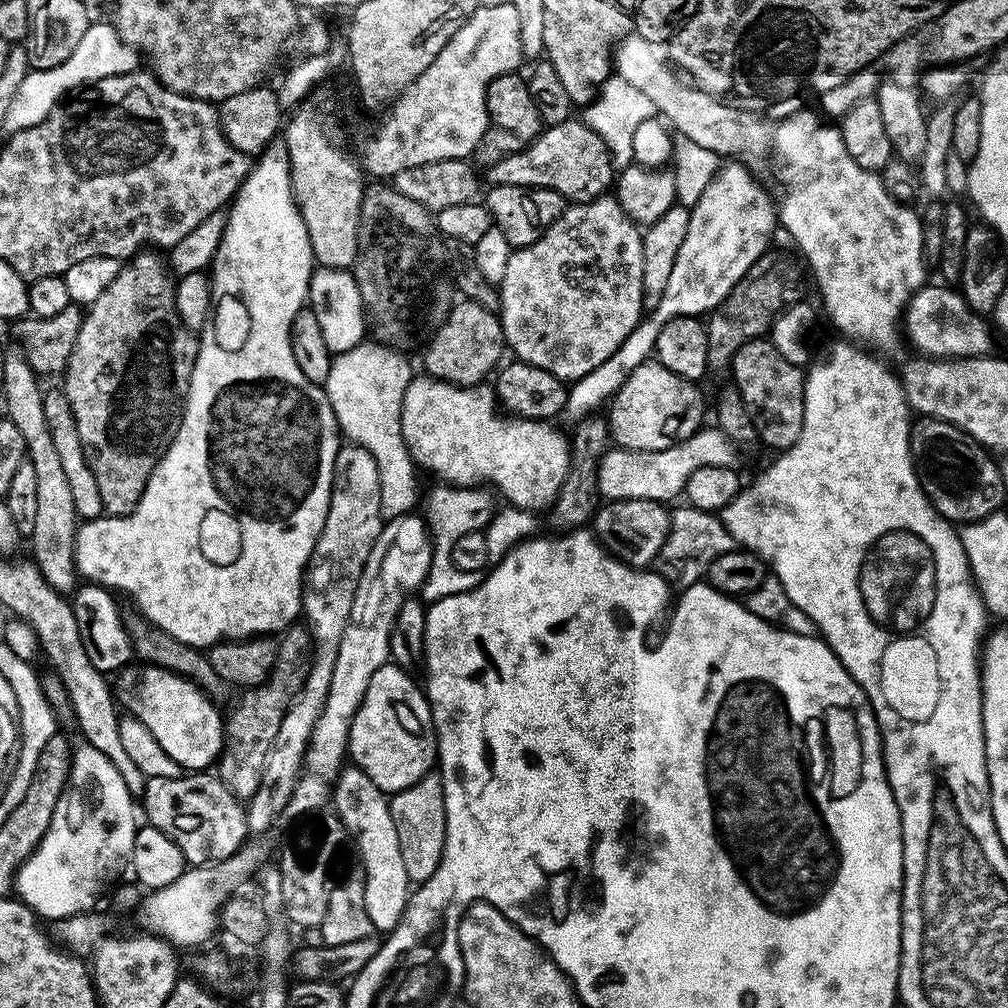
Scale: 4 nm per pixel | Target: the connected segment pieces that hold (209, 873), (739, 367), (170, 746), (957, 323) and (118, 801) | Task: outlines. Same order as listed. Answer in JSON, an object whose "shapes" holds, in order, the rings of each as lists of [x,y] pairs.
{"shapes":[[[[245,843],[233,856],[219,860],[217,864],[192,866],[180,875],[170,886],[162,886],[149,891],[138,905],[140,925],[143,931],[169,940],[181,949],[192,948],[195,944],[204,944],[215,932],[218,932],[220,909],[224,903],[239,893],[248,879],[257,875],[260,864],[260,852],[252,845]]],[[[771,339],[747,340],[734,354],[730,376],[746,402],[759,443],[768,448],[783,450],[794,446],[802,434],[804,421],[804,382],[806,372],[800,364],[792,364],[772,344]]],[[[143,662],[128,666],[119,673],[114,692],[118,704],[127,715],[138,718],[150,734],[158,741],[158,746],[178,762],[184,770],[208,770],[219,761],[224,748],[224,726],[217,705],[194,682],[184,676],[174,674],[165,668]]],[[[925,283],[919,288],[904,310],[902,328],[906,333],[906,340],[917,348],[917,353],[928,358],[971,358],[986,356],[993,350],[992,332],[994,328],[988,324],[983,315],[973,312],[970,305],[960,295],[959,291],[950,289],[943,283]]],[[[86,742],[77,743],[72,750],[68,784],[58,798],[58,806],[54,806],[50,826],[40,845],[16,872],[15,895],[23,900],[37,917],[44,919],[45,916],[49,922],[65,920],[67,916],[77,916],[80,912],[95,909],[100,895],[117,883],[115,880],[119,878],[120,871],[123,868],[125,871],[132,859],[138,827],[138,808],[132,804],[135,804],[134,797],[130,790],[126,790],[126,782],[122,782],[122,774],[118,774],[114,762],[110,762],[110,758],[102,754],[102,750],[94,750],[94,746]]]]}

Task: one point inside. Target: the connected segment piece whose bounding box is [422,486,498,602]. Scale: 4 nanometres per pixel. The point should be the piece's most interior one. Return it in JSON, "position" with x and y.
{"position":[461,511]}

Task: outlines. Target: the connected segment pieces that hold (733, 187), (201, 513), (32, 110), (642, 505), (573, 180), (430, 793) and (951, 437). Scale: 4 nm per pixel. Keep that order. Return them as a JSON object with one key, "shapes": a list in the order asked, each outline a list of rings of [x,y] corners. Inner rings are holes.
{"shapes":[[[[728,162],[717,172],[716,176],[702,191],[702,196],[698,198],[696,205],[690,208],[690,227],[686,229],[686,239],[682,242],[682,247],[678,250],[678,258],[674,261],[674,270],[670,274],[670,282],[666,282],[666,290],[662,293],[662,302],[658,302],[656,308],[647,313],[646,318],[641,319],[636,328],[590,374],[586,374],[582,379],[575,381],[568,389],[568,407],[566,416],[572,419],[572,422],[579,422],[585,416],[593,415],[597,410],[603,409],[605,405],[615,396],[616,391],[626,382],[626,378],[631,374],[643,360],[649,359],[656,351],[658,334],[666,322],[675,316],[694,316],[703,317],[711,313],[712,309],[717,308],[725,298],[734,290],[736,283],[744,277],[754,266],[761,256],[769,251],[768,243],[772,240],[772,231],[778,228],[778,208],[768,197],[768,192],[756,180],[748,180],[750,172],[745,165],[739,162]]],[[[273,142],[259,153],[258,159],[249,167],[247,178],[240,184],[226,212],[224,233],[210,265],[212,314],[199,337],[200,349],[190,378],[188,398],[184,401],[184,417],[180,419],[174,442],[154,466],[146,482],[146,490],[130,515],[105,514],[96,520],[83,521],[76,529],[74,551],[77,573],[85,581],[98,584],[102,588],[115,590],[117,593],[125,592],[140,607],[139,615],[143,619],[191,648],[207,650],[221,640],[246,640],[282,634],[302,616],[308,559],[312,557],[314,546],[324,529],[332,493],[334,458],[342,443],[342,433],[337,427],[334,410],[325,389],[310,382],[310,378],[306,378],[306,374],[298,370],[298,362],[294,362],[294,350],[290,350],[290,322],[294,322],[294,314],[298,314],[298,310],[305,307],[313,271],[310,238],[306,234],[306,224],[300,217],[300,207],[292,196],[288,151],[282,142]]],[[[89,23],[82,43],[74,49],[70,58],[66,58],[66,62],[62,62],[62,66],[54,66],[50,70],[32,70],[26,78],[22,78],[22,86],[18,86],[18,94],[14,94],[14,102],[10,104],[10,114],[6,114],[6,122],[2,125],[3,131],[11,134],[23,128],[38,126],[38,122],[45,120],[69,94],[89,84],[96,84],[102,78],[137,71],[136,60],[136,49],[116,33],[111,23]]],[[[609,500],[597,507],[590,528],[610,555],[632,568],[647,569],[666,542],[672,518],[669,509],[658,500]]],[[[573,118],[561,124],[549,124],[527,146],[521,146],[518,154],[502,158],[486,169],[488,184],[492,186],[522,186],[523,188],[549,188],[568,202],[583,202],[605,195],[614,184],[614,165],[607,144],[583,119]]],[[[439,771],[425,774],[414,786],[391,797],[394,830],[398,830],[398,846],[402,846],[402,863],[409,881],[422,882],[438,870],[446,838],[446,798]]],[[[922,416],[912,420],[908,441],[918,482],[926,498],[934,506],[934,510],[942,514],[942,518],[952,521],[953,525],[963,526],[1001,511],[1003,504],[1000,503],[1004,500],[1006,485],[1002,482],[999,463],[995,459],[992,461],[993,457],[961,428],[955,428],[945,420],[935,420],[933,416]]]]}

